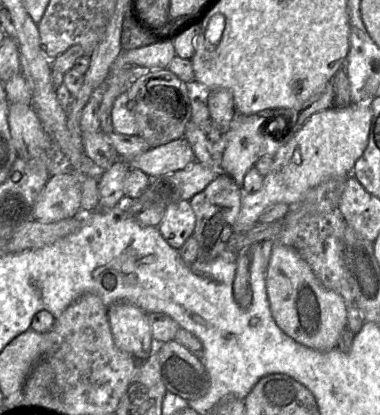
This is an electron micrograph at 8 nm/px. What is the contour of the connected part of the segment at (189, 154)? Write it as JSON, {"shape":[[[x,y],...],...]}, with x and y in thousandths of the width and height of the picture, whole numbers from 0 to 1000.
{"shape":[[[468,333],[329,388],[342,405],[413,427],[489,405],[513,388],[513,373],[492,337]]]}

